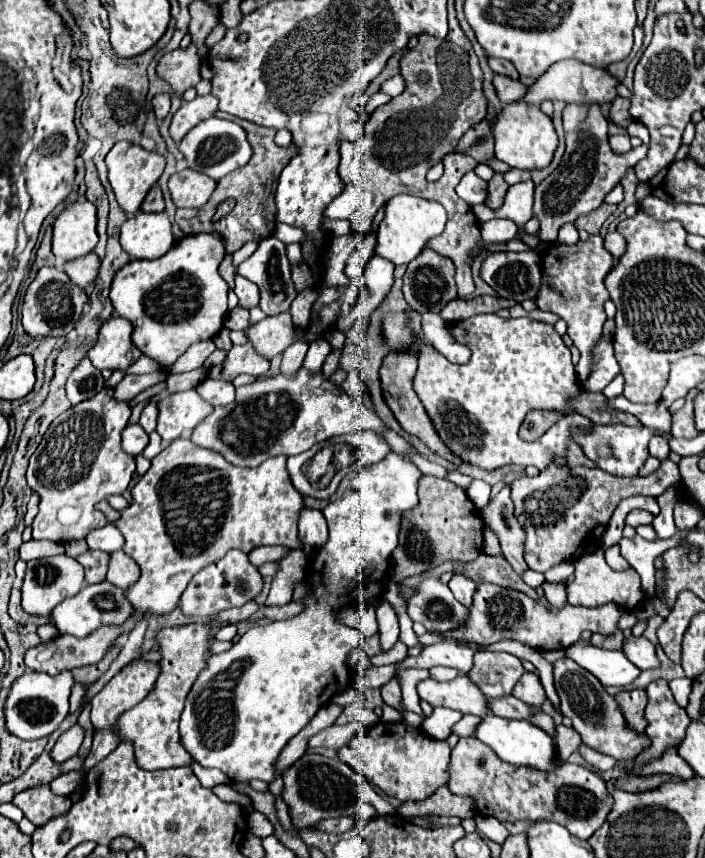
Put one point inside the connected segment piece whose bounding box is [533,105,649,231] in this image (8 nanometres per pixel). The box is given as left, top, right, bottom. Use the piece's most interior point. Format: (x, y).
(589, 170)

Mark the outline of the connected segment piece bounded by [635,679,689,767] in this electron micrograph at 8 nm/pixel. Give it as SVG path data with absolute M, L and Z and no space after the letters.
M663 679L653 681L647 687L645 719L645 735L651 739L651 745L635 757L635 767L645 767L647 763L661 759L669 747L677 749L689 727L689 715L675 703L669 685Z

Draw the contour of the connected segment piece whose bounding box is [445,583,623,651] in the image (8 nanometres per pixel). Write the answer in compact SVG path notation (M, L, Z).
M481 583L473 595L473 605L469 609L469 627L465 631L451 631L445 633L453 639L475 641L479 645L491 645L503 639L515 639L527 647L539 651L551 649L567 649L571 647L583 631L611 635L617 633L617 621L623 613L623 607L615 603L607 603L601 607L579 607L579 605L565 605L563 609L553 609L545 599L531 599L521 591L505 589L491 583Z

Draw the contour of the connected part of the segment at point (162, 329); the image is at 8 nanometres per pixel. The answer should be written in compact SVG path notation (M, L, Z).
M197 233L177 241L163 257L153 261L131 261L117 271L111 283L111 303L119 317L125 317L133 325L133 343L143 355L155 359L161 369L169 369L191 343L215 337L225 321L227 313L227 283L221 279L217 267L227 255L225 239L219 233Z

